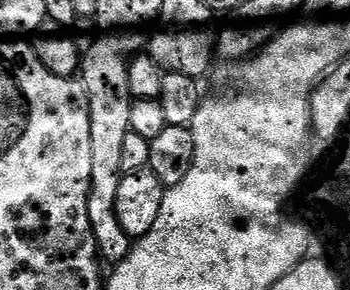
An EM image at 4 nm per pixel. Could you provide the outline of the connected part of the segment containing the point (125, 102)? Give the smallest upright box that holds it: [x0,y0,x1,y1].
[79,36,137,266]

